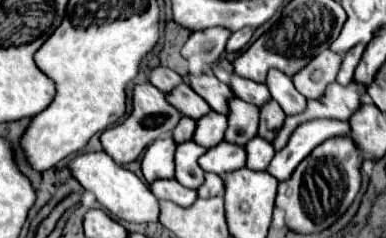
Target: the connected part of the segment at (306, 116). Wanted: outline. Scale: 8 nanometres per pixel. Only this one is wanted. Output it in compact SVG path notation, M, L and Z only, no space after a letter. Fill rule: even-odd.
M338 82L330 84L322 98L308 100L306 112L286 118L282 130L278 132L276 140L272 142L274 150L282 150L288 144L288 138L292 136L292 132L304 122L310 122L310 120L316 120L316 118L350 120L350 116L362 106L364 92L366 90L362 86L358 86L356 82L352 82L350 86L340 86Z

